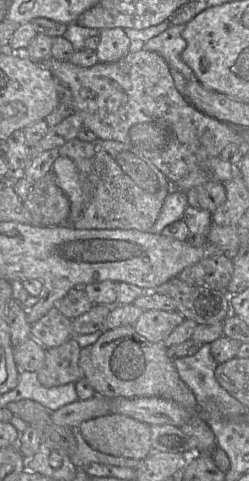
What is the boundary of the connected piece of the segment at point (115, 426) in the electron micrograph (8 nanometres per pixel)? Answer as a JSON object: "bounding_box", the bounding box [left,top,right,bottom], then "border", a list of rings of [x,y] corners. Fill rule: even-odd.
{"bounding_box":[78,415,152,460],"border":[[[125,415],[90,419],[78,429],[92,448],[104,454],[144,460],[152,453],[150,426]]]}

